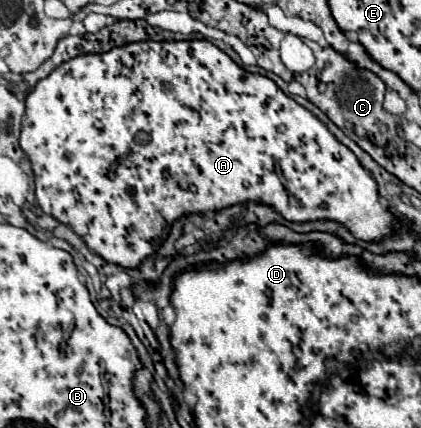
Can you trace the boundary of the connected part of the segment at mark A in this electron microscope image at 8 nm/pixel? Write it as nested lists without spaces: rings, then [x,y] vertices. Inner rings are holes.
[[[137,41],[121,47],[113,47],[107,53],[89,53],[73,57],[61,63],[51,75],[41,79],[27,97],[27,111],[21,125],[21,149],[27,153],[33,175],[35,175],[35,197],[39,207],[55,217],[59,223],[71,225],[77,235],[83,237],[87,247],[101,255],[109,263],[121,267],[137,267],[145,257],[155,253],[169,233],[169,225],[185,213],[207,213],[219,211],[241,201],[261,201],[273,205],[287,221],[313,221],[313,219],[335,219],[349,227],[349,231],[363,241],[379,241],[401,223],[393,213],[379,203],[377,183],[367,173],[357,157],[339,143],[333,133],[305,107],[287,97],[269,77],[259,73],[247,73],[231,57],[227,57],[213,43],[199,41]]]

